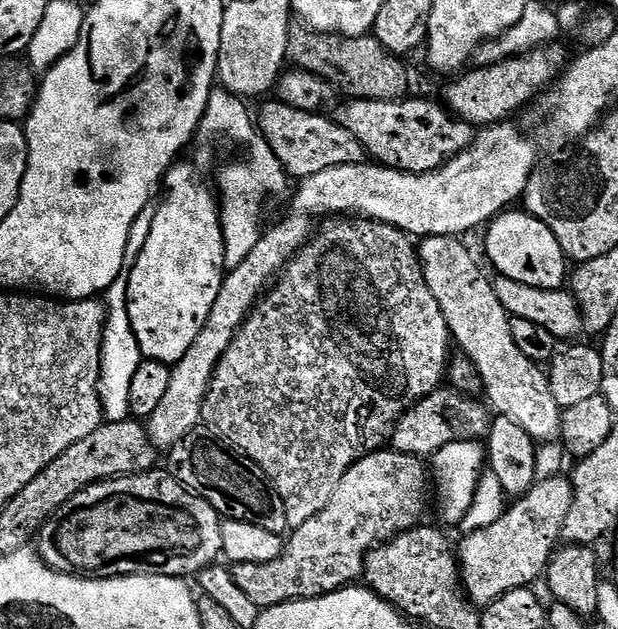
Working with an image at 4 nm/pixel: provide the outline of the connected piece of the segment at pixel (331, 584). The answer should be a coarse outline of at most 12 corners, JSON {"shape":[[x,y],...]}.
{"shape":[[366,453],[268,564],[233,563],[259,611],[357,583],[425,519],[421,457]]}

